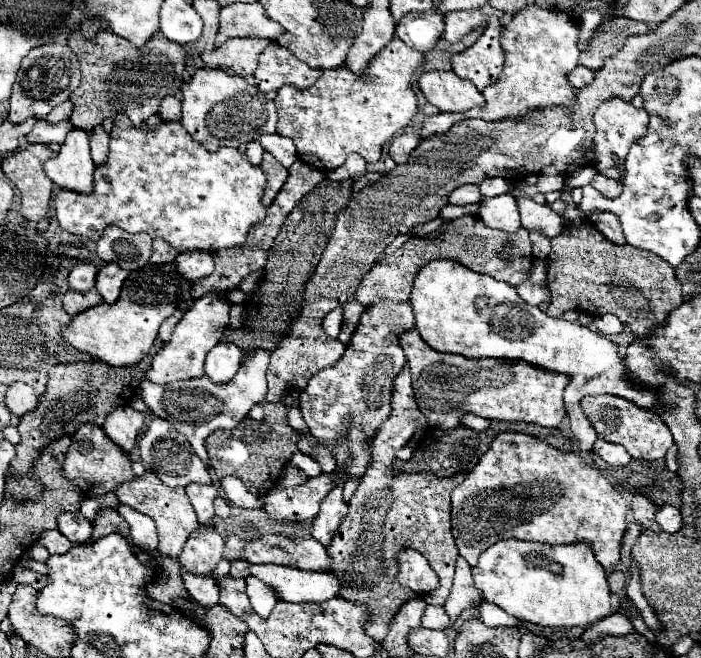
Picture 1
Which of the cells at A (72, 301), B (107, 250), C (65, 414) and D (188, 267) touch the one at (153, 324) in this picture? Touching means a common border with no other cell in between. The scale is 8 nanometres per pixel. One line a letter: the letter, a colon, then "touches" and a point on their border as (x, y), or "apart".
A: touches (87, 308)
B: touches (137, 269)
C: touches (111, 364)
D: touches (181, 273)

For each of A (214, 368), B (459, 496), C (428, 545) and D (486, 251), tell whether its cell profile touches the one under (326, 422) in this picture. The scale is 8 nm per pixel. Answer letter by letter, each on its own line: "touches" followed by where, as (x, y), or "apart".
A: apart
B: apart
C: touches (390, 402)
D: touches (386, 299)

